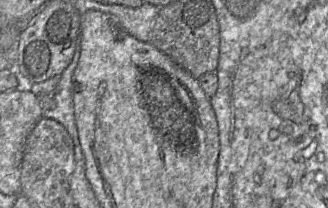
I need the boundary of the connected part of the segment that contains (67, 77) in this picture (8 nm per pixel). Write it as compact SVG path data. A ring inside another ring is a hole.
M78 36L73 59L60 75L59 83L52 93L55 108L43 111L43 117L59 122L75 141L79 141L79 138L74 116L72 78L80 57L80 42Z

